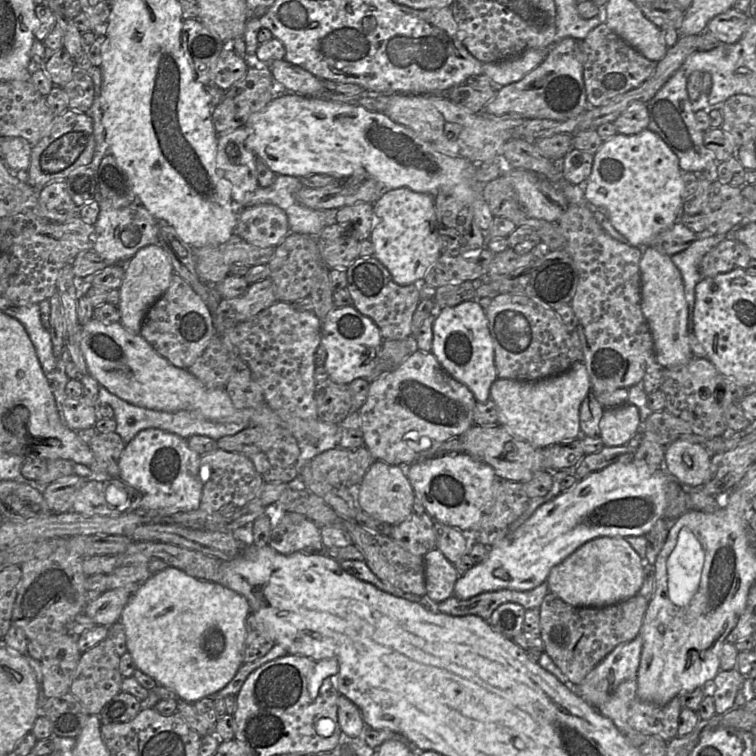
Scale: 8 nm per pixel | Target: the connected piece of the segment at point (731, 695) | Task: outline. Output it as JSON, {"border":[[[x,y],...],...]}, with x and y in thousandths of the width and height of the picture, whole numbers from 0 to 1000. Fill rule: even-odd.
{"border":[[[974,885],[952,886],[942,902],[934,907],[934,917],[944,923],[947,944],[956,944],[971,935],[976,914],[983,909],[985,897]]]}

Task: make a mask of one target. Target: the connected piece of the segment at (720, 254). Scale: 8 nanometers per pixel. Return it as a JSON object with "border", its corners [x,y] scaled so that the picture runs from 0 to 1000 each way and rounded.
{"border":[[[963,315],[931,337],[925,353],[927,369],[975,354],[987,356],[993,343],[989,328],[981,320]]]}

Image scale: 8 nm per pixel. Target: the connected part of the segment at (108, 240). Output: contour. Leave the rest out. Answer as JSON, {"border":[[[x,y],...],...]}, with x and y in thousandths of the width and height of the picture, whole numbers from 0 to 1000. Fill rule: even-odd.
{"border":[[[140,265],[128,266],[132,280],[127,295],[126,319],[122,331],[140,344],[146,352],[167,349],[187,328],[209,321],[212,294],[180,266],[173,271],[152,276]]]}

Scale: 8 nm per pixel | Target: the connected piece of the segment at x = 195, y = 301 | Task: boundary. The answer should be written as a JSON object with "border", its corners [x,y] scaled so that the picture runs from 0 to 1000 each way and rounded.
{"border":[[[230,361],[224,381],[194,411],[184,442],[228,483],[249,488],[278,454],[284,433],[279,411],[267,394]]]}

